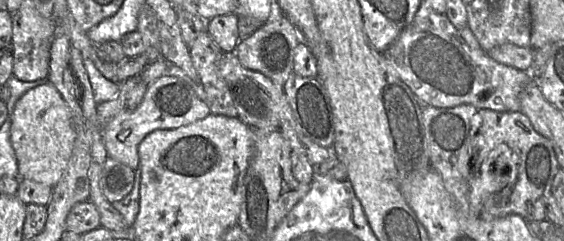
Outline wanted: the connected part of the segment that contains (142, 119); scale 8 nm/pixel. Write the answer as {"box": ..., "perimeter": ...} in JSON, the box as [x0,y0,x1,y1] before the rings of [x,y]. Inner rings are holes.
{"box":[102,75,210,170],"perimeter":[[[162,75],[147,86],[143,100],[135,110],[120,112],[102,129],[107,155],[136,170],[139,166],[138,145],[149,133],[158,129],[179,128],[210,113],[206,102],[196,95],[190,85],[178,77]]]}

